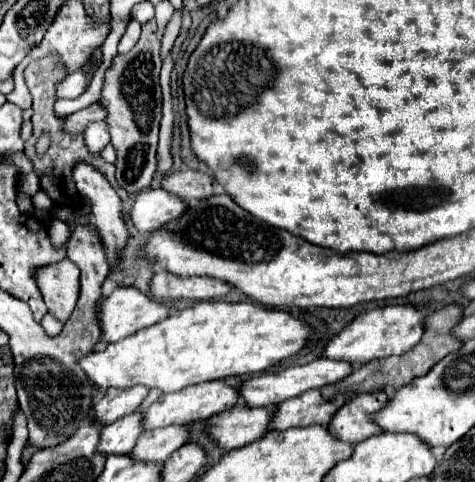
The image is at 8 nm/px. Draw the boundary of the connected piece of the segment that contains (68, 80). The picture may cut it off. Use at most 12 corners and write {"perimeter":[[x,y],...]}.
{"perimeter":[[85,71],[57,83],[57,99],[77,99],[87,87]]}

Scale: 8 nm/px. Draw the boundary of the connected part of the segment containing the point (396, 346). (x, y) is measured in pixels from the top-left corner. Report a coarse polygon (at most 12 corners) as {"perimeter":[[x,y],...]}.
{"perimeter":[[387,305],[357,315],[323,359],[363,365],[403,355],[429,311]]}

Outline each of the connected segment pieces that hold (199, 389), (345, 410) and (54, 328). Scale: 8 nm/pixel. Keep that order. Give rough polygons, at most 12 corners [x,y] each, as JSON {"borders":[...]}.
{"borders":[[[217,383],[161,395],[143,429],[205,421],[239,401]],[[383,391],[351,397],[327,429],[349,445],[381,433],[369,415],[387,403]],[[51,313],[41,319],[47,335],[59,335],[63,323]]]}

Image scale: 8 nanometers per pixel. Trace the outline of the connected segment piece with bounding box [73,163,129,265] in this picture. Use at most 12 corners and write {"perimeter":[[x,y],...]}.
{"perimeter":[[91,163],[73,167],[73,181],[91,199],[93,225],[107,259],[117,263],[129,233],[123,203]]}

